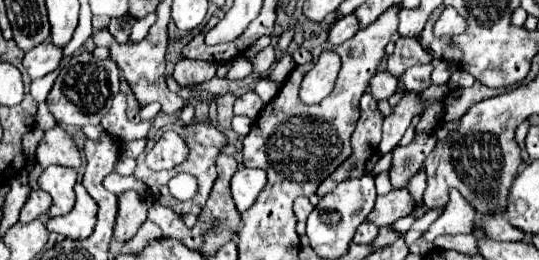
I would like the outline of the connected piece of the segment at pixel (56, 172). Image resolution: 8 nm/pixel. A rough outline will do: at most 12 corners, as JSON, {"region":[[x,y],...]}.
{"region":[[49,166],[39,186],[53,198],[45,218],[71,212],[77,172]]}

